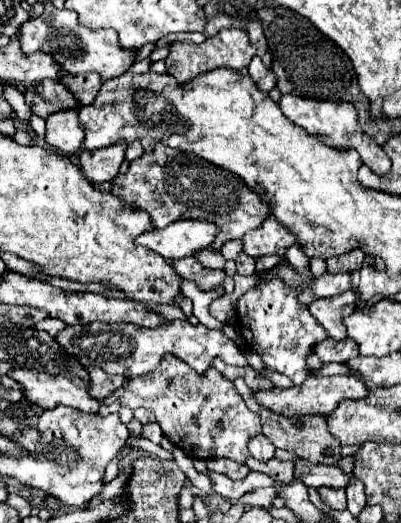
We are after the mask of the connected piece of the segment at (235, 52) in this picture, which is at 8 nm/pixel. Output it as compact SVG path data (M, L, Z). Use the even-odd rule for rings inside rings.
M252 21L248 25L246 31L242 29L222 29L218 35L210 37L208 41L204 41L202 45L192 45L188 41L176 41L170 49L170 55L166 57L166 73L172 75L180 85L190 83L192 79L196 79L202 73L208 73L212 69L218 67L226 67L232 71L242 71L248 67L248 63L252 61L252 57L258 55L264 65L270 69L272 65L272 57L268 55L268 43L264 39L264 31L260 27L260 21Z

